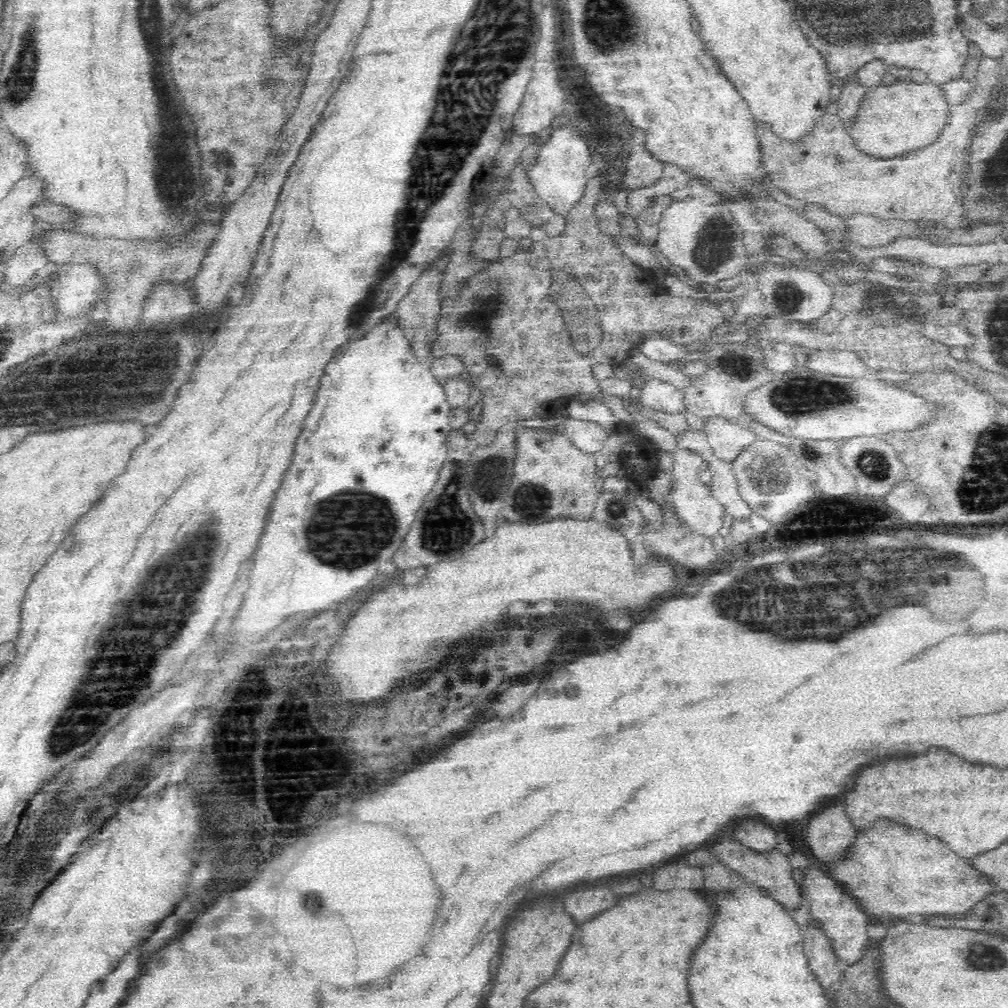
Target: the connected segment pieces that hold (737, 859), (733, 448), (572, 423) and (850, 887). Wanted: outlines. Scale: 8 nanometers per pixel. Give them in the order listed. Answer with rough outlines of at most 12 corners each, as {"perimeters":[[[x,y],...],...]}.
{"perimeters":[[[724,840],[717,858],[788,910],[802,906],[788,857]],[[710,418],[708,436],[720,460],[734,462],[754,434],[724,418]],[[570,419],[566,434],[576,447],[602,450],[608,431],[602,425]],[[840,798],[808,848],[867,915],[956,916],[996,890],[926,832],[856,829]]]}

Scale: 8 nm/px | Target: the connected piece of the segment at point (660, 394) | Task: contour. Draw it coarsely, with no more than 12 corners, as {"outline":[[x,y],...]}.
{"outline":[[649,379],[637,390],[644,405],[685,413],[684,388]]}

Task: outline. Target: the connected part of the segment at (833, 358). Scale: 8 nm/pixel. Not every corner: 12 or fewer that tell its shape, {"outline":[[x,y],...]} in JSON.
{"outline":[[820,350],[808,368],[834,376],[866,376],[854,350]]}

